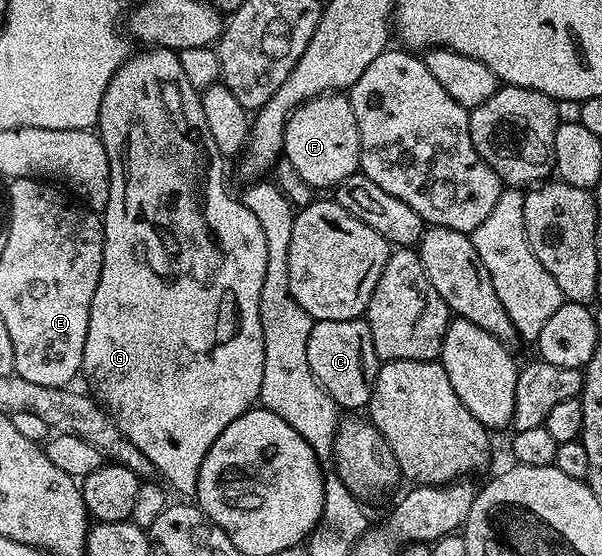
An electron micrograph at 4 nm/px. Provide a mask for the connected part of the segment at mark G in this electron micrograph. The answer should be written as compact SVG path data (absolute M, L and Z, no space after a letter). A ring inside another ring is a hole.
M157 47L143 50L142 54L133 54L127 58L126 62L118 69L116 75L108 83L108 87L104 91L104 99L101 100L100 115L96 126L97 132L102 140L104 149L107 152L108 163L110 164L110 190L108 191L108 203L105 212L101 214L102 218L102 266L100 267L100 283L96 283L96 295L92 295L92 307L88 315L88 339L84 339L84 359L82 360L82 373L85 376L90 376L90 389L94 400L98 405L104 407L109 413L111 420L114 421L115 427L125 435L132 443L136 443L136 447L140 447L140 451L144 451L147 459L154 464L157 476L162 476L161 480L165 482L171 490L175 489L178 493L183 493L183 498L190 499L198 492L198 476L200 475L200 463L204 463L204 455L208 455L208 451L212 447L212 443L216 443L216 439L220 439L224 427L228 427L228 423L232 423L236 419L240 419L240 415L244 415L250 409L255 408L258 396L260 395L260 383L264 383L264 331L260 323L260 291L264 287L264 271L268 267L268 246L264 243L264 231L260 227L256 215L252 215L252 211L248 211L248 207L244 207L241 200L237 196L234 197L226 190L226 173L222 170L224 158L222 152L216 147L215 140L212 139L211 131L208 130L208 121L204 116L201 94L188 79L187 72L184 71L181 56L170 49L159 49Z

